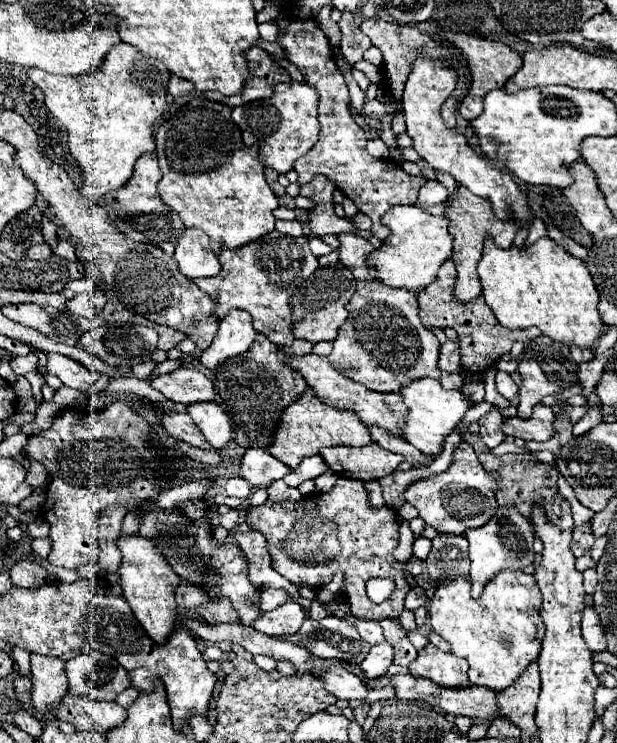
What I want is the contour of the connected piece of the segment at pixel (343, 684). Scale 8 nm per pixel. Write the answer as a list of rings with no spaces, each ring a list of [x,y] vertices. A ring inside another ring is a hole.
[[[331,667],[327,671],[319,673],[319,679],[323,681],[323,687],[335,695],[337,699],[359,699],[363,701],[367,697],[367,687],[361,683],[361,679],[357,675],[353,675],[351,671],[343,669],[343,667]]]

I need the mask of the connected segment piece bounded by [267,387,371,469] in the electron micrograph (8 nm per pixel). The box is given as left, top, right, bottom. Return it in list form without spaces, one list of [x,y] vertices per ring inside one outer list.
[[[311,387],[295,401],[291,403],[279,417],[279,425],[273,433],[273,441],[269,443],[267,451],[283,461],[287,467],[297,469],[303,457],[319,455],[319,449],[323,447],[335,447],[335,445],[349,445],[349,447],[363,447],[369,445],[369,429],[359,421],[355,411],[349,409],[337,409],[325,405]]]

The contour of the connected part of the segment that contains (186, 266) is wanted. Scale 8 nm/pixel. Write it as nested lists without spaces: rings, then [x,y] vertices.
[[[197,227],[183,231],[183,235],[177,239],[173,257],[177,259],[179,269],[187,279],[213,277],[221,271],[217,255],[209,247],[207,235]]]

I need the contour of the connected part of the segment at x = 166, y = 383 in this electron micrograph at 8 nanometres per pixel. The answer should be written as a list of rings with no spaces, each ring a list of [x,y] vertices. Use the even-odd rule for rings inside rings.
[[[177,369],[165,375],[157,375],[149,379],[151,387],[161,391],[167,399],[183,405],[201,403],[201,401],[215,401],[213,383],[207,375],[195,369]]]

